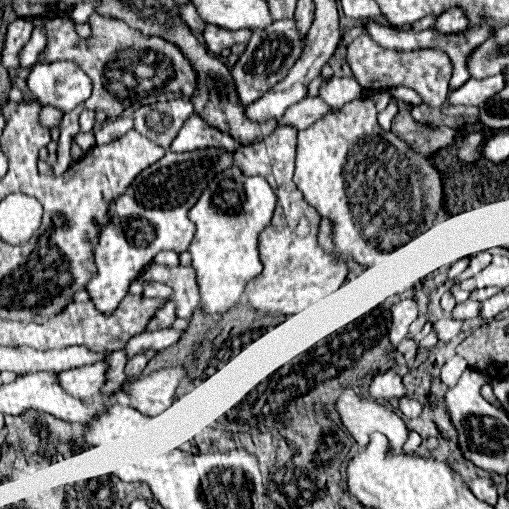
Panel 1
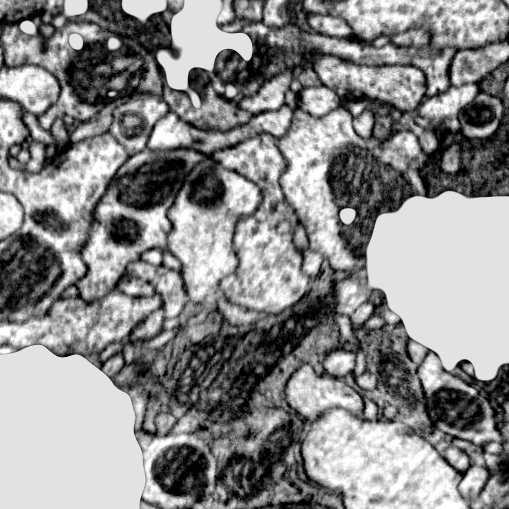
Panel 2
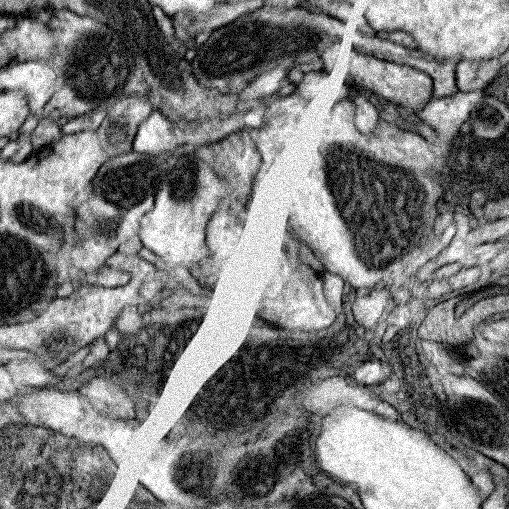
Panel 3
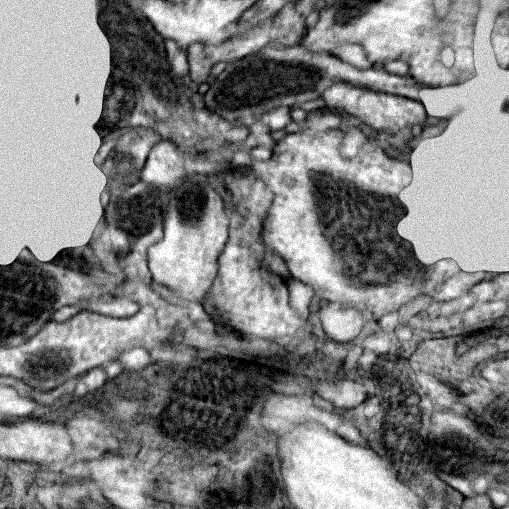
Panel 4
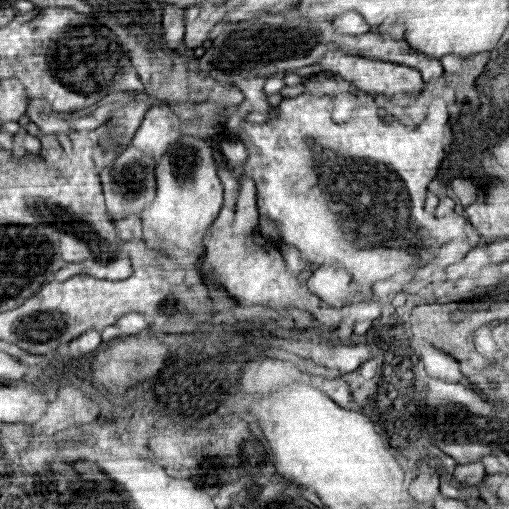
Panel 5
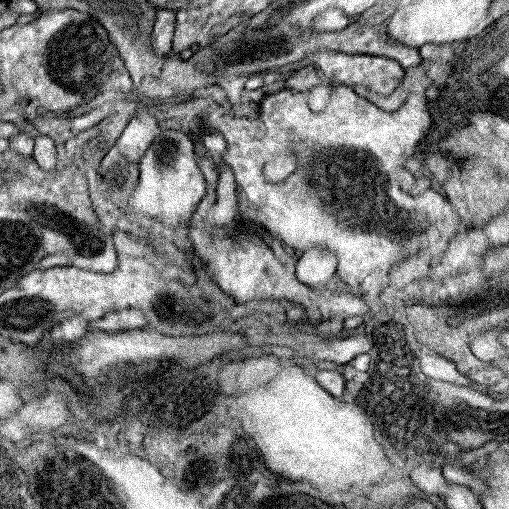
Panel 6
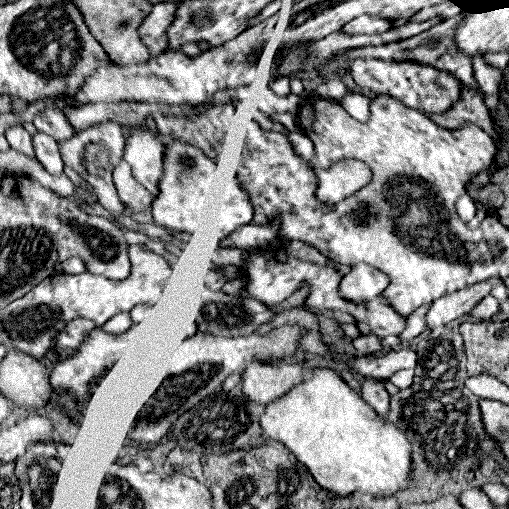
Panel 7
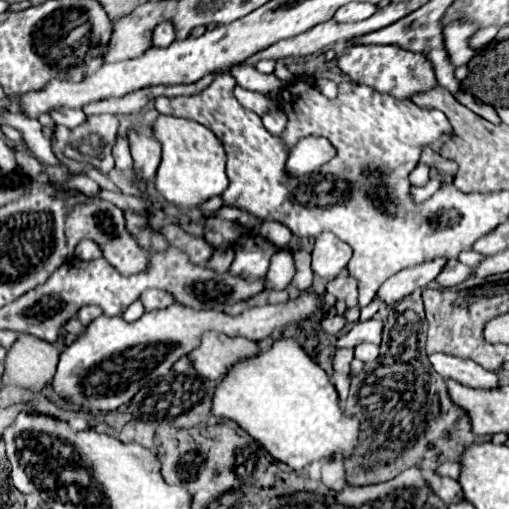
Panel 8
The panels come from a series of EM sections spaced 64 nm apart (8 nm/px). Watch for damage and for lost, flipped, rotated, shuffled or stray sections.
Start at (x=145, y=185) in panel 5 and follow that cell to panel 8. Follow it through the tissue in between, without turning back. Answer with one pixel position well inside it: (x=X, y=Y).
(x=123, y=158)

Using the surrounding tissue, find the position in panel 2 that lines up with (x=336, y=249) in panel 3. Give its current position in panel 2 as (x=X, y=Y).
(x=325, y=230)

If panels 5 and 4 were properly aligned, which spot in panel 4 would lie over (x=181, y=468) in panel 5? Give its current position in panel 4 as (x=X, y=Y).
(x=188, y=503)

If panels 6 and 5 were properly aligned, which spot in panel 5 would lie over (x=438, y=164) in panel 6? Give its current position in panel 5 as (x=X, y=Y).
(x=462, y=186)

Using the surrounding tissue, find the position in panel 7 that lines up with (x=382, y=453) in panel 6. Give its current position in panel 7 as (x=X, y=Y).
(x=427, y=472)

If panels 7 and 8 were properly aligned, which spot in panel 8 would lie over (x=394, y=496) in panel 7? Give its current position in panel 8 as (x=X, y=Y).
(x=351, y=473)

